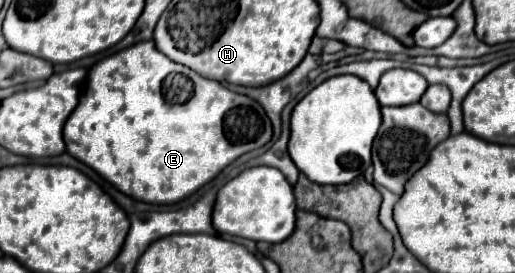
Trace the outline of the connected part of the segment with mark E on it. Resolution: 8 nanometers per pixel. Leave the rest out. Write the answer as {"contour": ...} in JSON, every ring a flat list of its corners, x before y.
{"contour":[[153,40,133,44,93,64,87,76,87,92,63,128,65,146,73,158,91,166,119,192,149,204,185,200,241,154,265,146,271,134,271,122,259,102,169,60,155,48]]}

